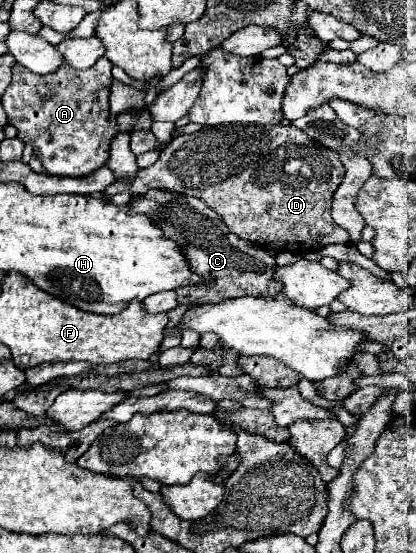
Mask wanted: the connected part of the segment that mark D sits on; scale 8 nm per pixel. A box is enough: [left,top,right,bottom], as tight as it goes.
[103,125,349,255]

